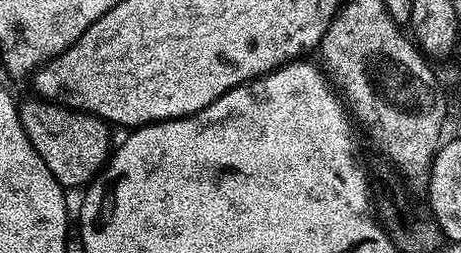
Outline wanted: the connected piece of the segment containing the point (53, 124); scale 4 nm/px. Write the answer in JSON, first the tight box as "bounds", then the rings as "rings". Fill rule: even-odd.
{"bounds":[19,99,115,191],"rings":[[[44,99],[32,100],[22,100],[19,105],[23,131],[31,139],[31,147],[39,151],[43,163],[47,163],[47,171],[66,190],[72,191],[76,185],[88,186],[108,162],[114,148],[115,141],[109,138],[110,126],[90,113],[79,113]]]}

